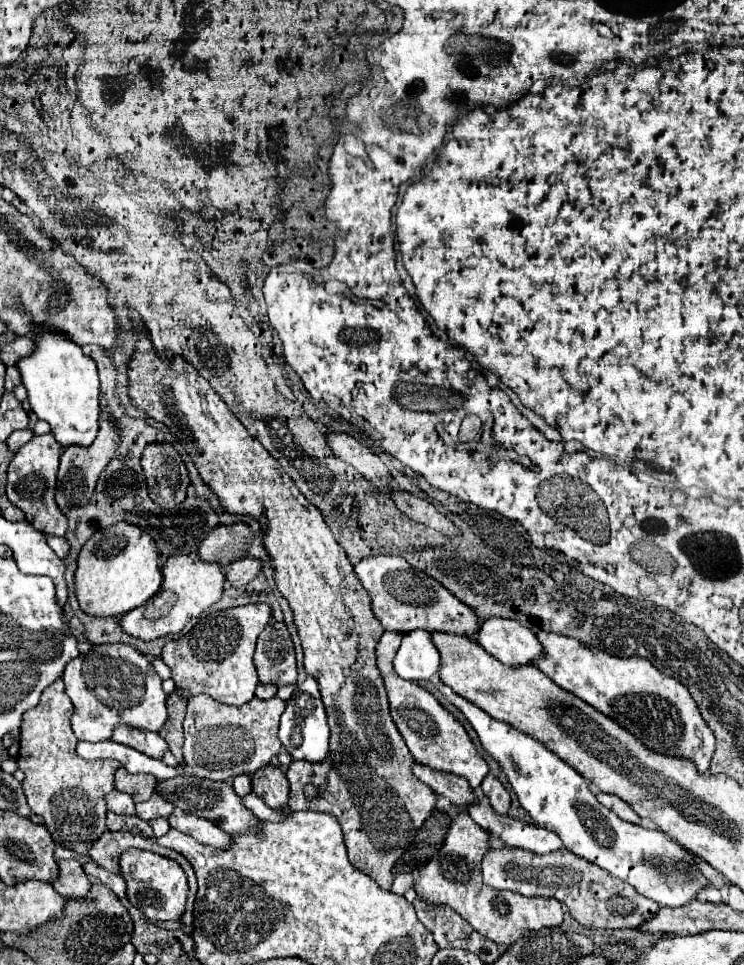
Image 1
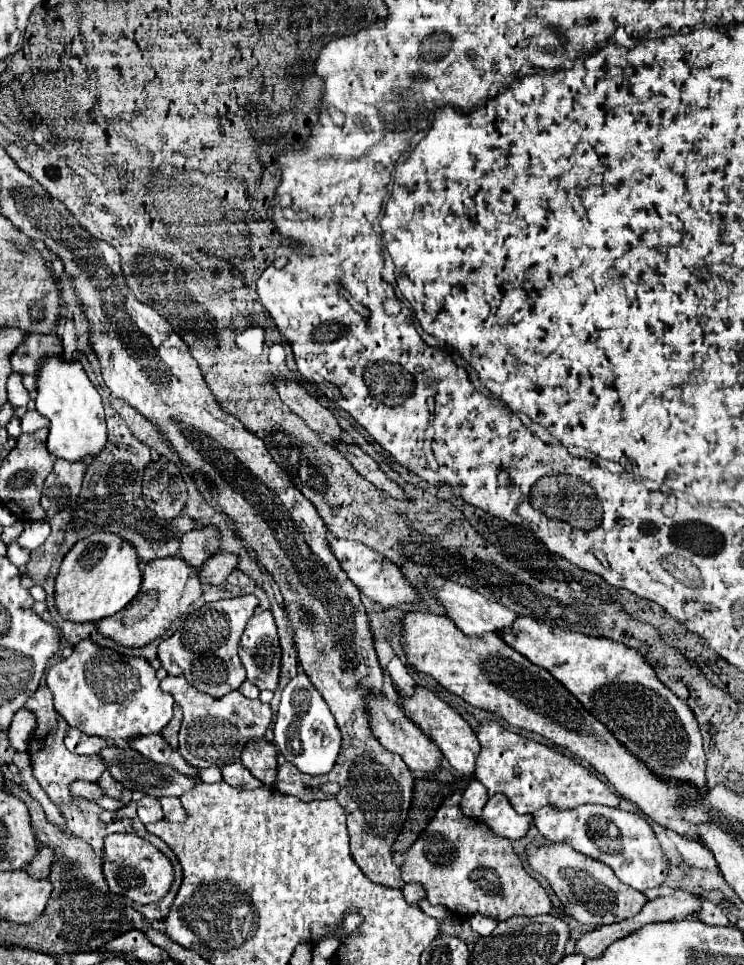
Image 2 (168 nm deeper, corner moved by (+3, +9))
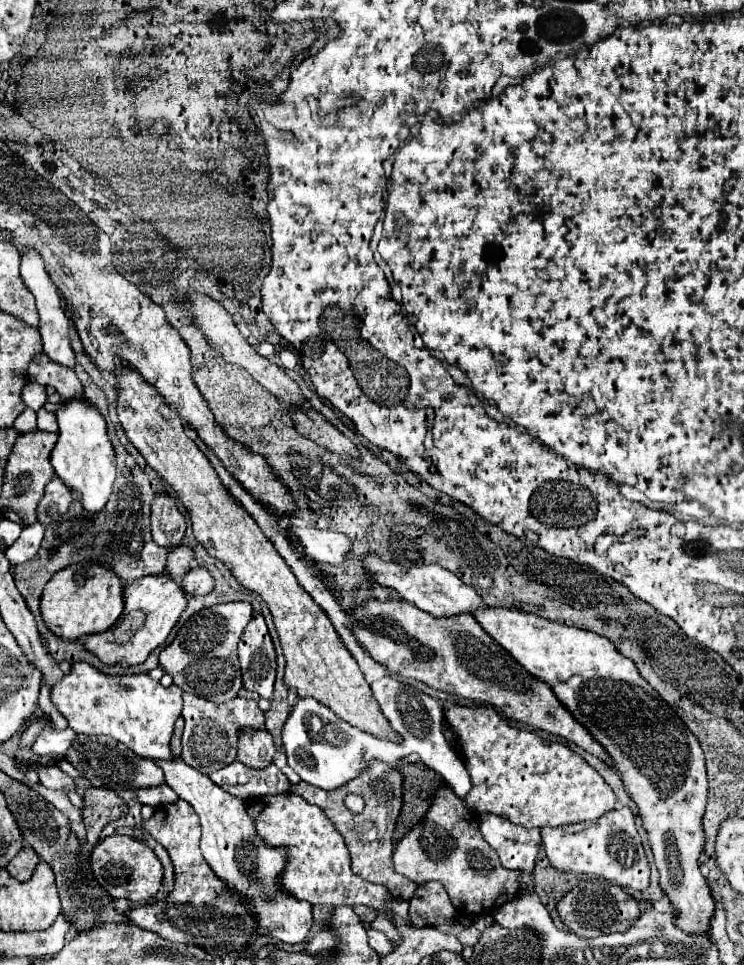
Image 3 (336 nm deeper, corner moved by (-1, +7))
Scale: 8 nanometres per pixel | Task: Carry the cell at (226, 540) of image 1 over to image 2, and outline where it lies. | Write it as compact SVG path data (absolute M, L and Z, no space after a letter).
M213 525L193 529L183 535L179 553L193 567L201 567L211 555L219 551L219 541L221 541L219 531Z

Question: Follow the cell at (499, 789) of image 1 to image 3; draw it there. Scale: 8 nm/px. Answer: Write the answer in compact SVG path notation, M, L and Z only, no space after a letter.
M491 813L481 815L481 833L485 841L497 851L501 865L505 869L521 871L519 885L523 893L533 893L535 879L533 867L537 853L541 849L541 831L539 829L523 829L521 825L511 825L511 821L503 817L495 817Z

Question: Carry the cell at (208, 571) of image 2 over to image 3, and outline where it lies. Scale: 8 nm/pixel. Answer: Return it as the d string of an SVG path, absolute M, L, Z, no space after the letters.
M193 567L183 579L181 579L181 589L187 595L207 595L213 591L213 577L209 575L207 569L203 567Z

